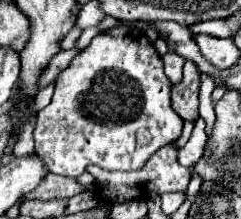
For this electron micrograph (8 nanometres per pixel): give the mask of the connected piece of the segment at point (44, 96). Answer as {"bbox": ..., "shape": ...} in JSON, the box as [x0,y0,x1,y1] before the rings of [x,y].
{"bbox":[31,80,55,112],"shape":[[[53,80],[46,88],[40,90],[34,98],[31,106],[33,112],[38,112],[50,103],[55,87],[55,80]]]}

